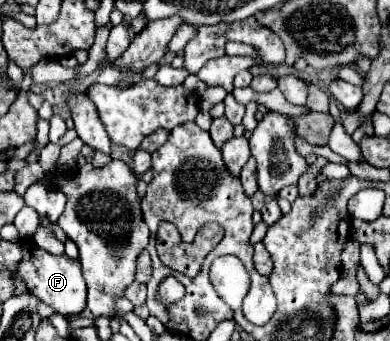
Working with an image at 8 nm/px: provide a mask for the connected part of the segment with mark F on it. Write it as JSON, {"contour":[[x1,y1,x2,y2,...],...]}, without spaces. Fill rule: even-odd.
{"contour":[[28,243,22,249,22,261,18,263,16,273,28,285,28,291,38,295,46,305,54,307,60,315,72,317,86,309,86,283,80,271,80,261,70,259,66,255,50,255,48,251]]}

